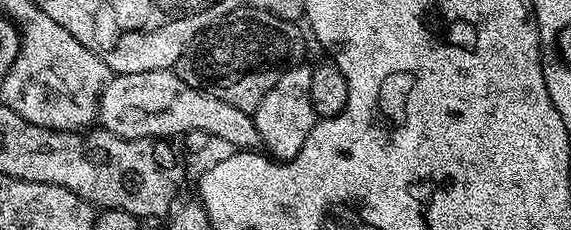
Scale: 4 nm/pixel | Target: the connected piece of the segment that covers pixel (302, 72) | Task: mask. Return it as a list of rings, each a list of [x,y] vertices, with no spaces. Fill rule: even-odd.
[[[310,66],[289,68],[281,77],[281,81],[277,81],[277,85],[273,85],[269,93],[265,93],[261,105],[253,112],[259,142],[265,148],[266,154],[276,161],[289,161],[297,157],[297,153],[301,153],[301,145],[305,145],[305,137],[309,137],[309,129],[313,129],[317,122],[309,93],[310,80]]]

